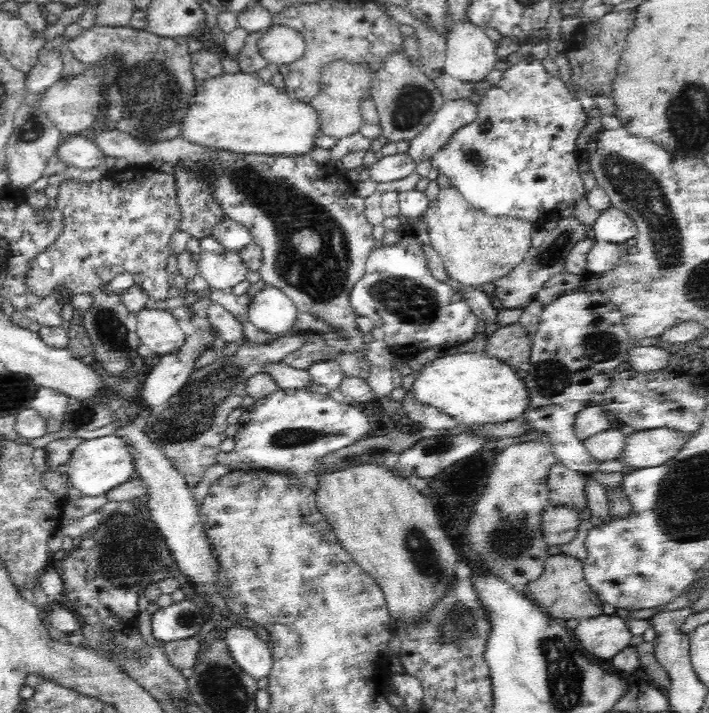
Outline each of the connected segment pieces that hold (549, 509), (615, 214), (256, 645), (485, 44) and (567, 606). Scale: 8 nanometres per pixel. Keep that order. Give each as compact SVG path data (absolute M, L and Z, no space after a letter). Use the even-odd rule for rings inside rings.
M548 505L542 514L541 535L547 546L568 544L578 532L581 523L576 510L570 506Z
M608 207L593 224L597 241L612 244L626 243L627 240L636 238L638 228L634 220L623 210Z
M232 624L224 632L224 639L229 646L236 663L256 680L268 677L273 667L269 643L264 642L252 627L239 627Z
M466 18L458 29L447 34L442 72L462 82L480 82L494 70L498 60L496 47L496 43L482 30L472 27L472 22Z
M550 555L544 563L543 573L523 589L524 594L540 605L551 617L562 619L564 622L572 618L596 618L603 614L603 602L586 582L584 567L581 560L564 556Z

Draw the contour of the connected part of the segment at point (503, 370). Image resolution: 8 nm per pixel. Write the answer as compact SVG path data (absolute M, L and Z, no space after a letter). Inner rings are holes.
M456 352L436 358L422 368L412 388L416 399L438 408L462 426L506 424L524 417L530 408L530 389L523 374L485 352Z

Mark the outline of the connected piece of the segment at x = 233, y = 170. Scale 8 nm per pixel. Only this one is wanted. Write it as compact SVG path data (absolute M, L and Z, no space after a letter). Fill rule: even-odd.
M102 128L101 132L98 132L94 136L93 143L97 146L103 156L112 156L112 158L124 157L128 161L130 166L137 165L148 165L150 162L154 164L159 164L163 162L170 162L173 166L176 166L180 161L186 167L202 167L210 177L212 177L212 189L216 193L216 201L222 205L222 209L226 213L227 218L238 222L245 226L245 228L253 235L254 243L260 246L263 251L263 266L259 271L260 278L264 280L264 283L270 287L274 287L282 293L286 294L292 300L292 303L297 307L298 312L307 312L319 320L323 320L327 324L330 324L332 328L332 333L335 338L343 338L350 344L357 352L362 354L370 369L370 376L368 376L367 383L372 390L375 398L390 398L392 396L392 390L396 388L392 383L392 361L395 356L392 354L390 346L385 341L385 339L375 339L371 342L364 342L362 339L362 333L358 330L358 325L355 322L356 316L354 314L354 309L350 306L350 292L352 288L356 285L356 282L362 278L365 274L365 268L367 264L367 259L370 254L376 249L376 242L373 236L373 225L370 224L366 215L364 214L364 198L357 197L354 195L356 192L356 183L354 183L348 175L345 174L343 170L336 169L330 163L326 163L324 166L316 164L309 154L304 154L304 156L294 156L294 158L287 158L287 156L264 156L260 154L237 154L236 152L217 150L210 147L205 147L200 144L194 144L182 137L174 138L174 140L164 140L164 142L158 142L158 144L144 144L139 142L137 138L133 138L128 134L120 132L118 129Z

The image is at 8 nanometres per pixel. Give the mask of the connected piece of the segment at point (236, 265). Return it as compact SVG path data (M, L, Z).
M238 251L228 252L224 257L202 252L197 266L199 275L216 290L233 289L246 280L249 271Z

